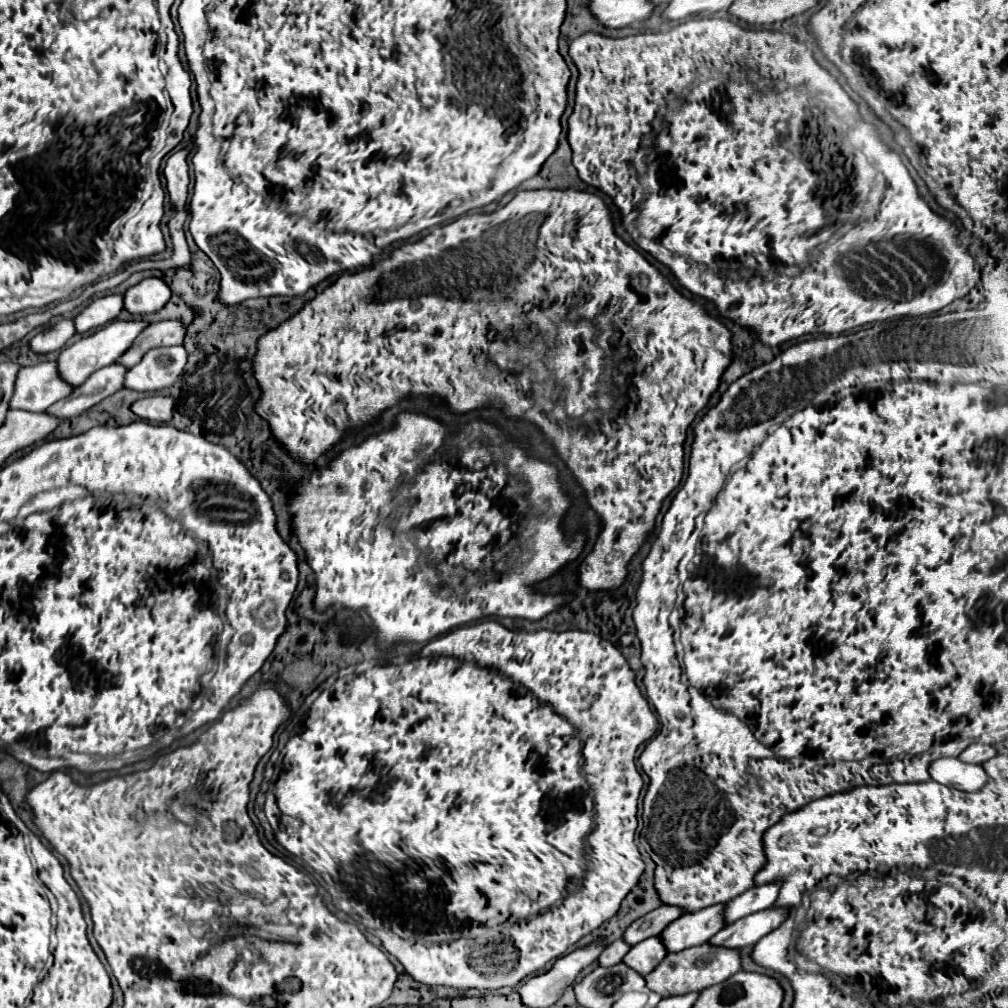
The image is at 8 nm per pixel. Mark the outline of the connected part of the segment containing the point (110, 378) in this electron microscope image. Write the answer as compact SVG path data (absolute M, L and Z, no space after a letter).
M110 364L106 368L100 368L82 386L78 386L68 398L58 400L46 412L60 416L64 420L72 418L72 416L80 416L88 408L100 404L104 398L122 390L126 372L128 372L128 368L122 364Z

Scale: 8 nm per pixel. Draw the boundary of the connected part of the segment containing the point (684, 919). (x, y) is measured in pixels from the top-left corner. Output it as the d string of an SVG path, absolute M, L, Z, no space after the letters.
M716 904L714 908L704 908L702 912L690 912L674 920L664 932L662 940L668 952L680 952L684 948L692 948L704 944L716 932L726 926L726 904Z

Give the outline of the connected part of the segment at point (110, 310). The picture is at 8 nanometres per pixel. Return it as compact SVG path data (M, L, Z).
M110 294L110 296L102 296L98 300L94 300L88 308L84 308L76 318L76 330L78 332L88 332L88 330L96 330L100 326L106 326L108 322L112 322L124 308L122 304L124 296L122 294Z

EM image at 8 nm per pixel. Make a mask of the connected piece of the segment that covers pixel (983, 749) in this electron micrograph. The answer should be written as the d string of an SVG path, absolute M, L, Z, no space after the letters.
M970 744L958 758L964 760L964 762L970 762L970 764L984 764L986 760L994 758L996 756L996 750L994 746L988 746L988 744Z

